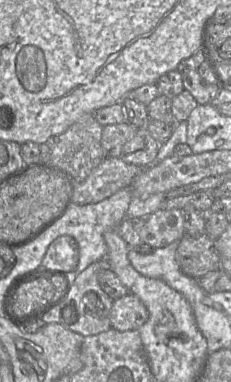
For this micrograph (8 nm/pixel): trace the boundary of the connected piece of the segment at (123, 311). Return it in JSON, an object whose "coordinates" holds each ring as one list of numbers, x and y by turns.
{"coordinates":[[128,294,113,300,110,322,111,328,120,331,138,330,148,319,149,314,134,294]]}

